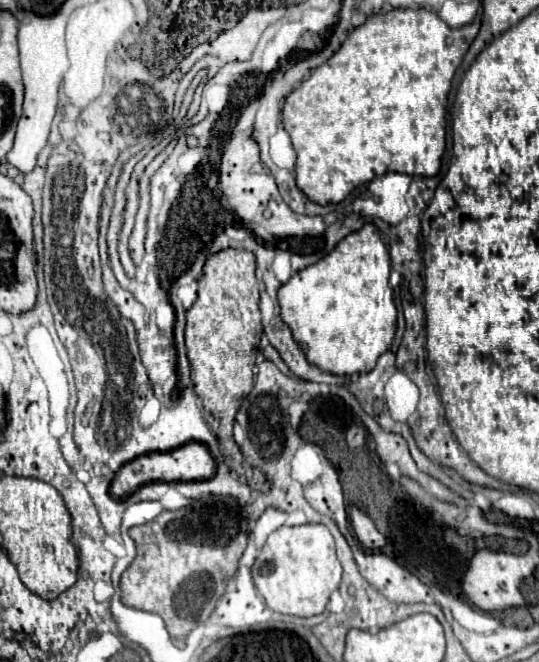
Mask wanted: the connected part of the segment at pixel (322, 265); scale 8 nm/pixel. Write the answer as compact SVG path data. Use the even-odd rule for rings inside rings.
M368 222L360 230L348 234L336 250L324 256L320 262L296 272L278 290L280 316L292 330L296 342L304 350L308 362L330 374L354 374L368 372L376 366L380 354L388 352L396 334L398 310L394 304L392 288L389 286L390 254L380 238L380 230Z

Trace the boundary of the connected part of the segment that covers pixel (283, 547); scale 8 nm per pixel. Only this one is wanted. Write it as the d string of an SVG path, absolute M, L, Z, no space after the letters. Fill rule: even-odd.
M324 524L278 528L262 546L252 566L252 580L274 612L300 618L322 614L330 594L340 586L342 580L342 566L336 558L330 530Z

